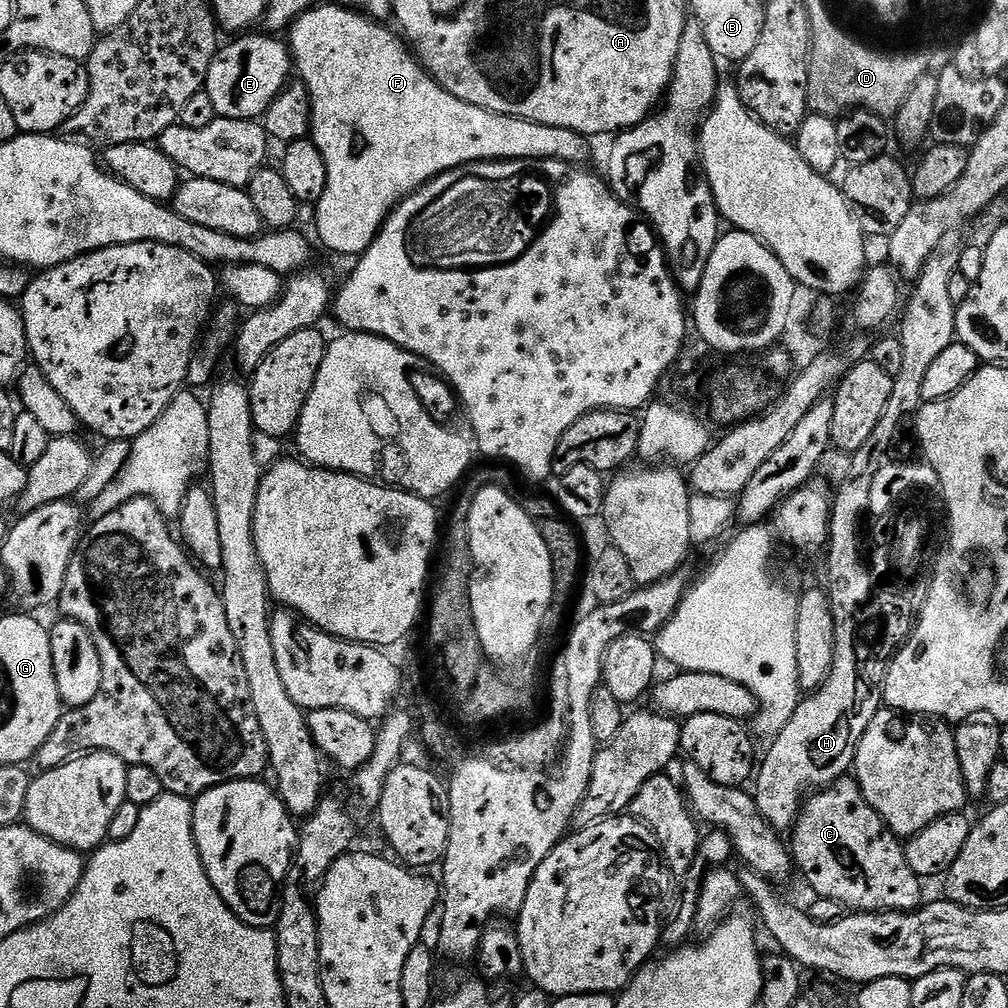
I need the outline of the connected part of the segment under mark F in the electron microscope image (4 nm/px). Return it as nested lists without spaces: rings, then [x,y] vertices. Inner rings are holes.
[[[329,2],[326,6],[310,10],[306,14],[298,17],[295,24],[290,29],[290,51],[292,54],[292,63],[299,79],[303,80],[306,90],[310,94],[312,103],[312,131],[310,139],[312,143],[318,146],[322,158],[326,162],[326,174],[328,175],[328,185],[322,194],[322,198],[315,205],[316,224],[315,231],[320,231],[320,240],[332,252],[337,252],[340,256],[352,256],[359,258],[364,255],[372,243],[376,240],[376,235],[384,227],[384,222],[388,215],[392,213],[393,208],[402,200],[409,199],[427,180],[432,180],[435,176],[440,176],[443,172],[455,173],[463,169],[466,164],[482,164],[489,160],[530,160],[539,162],[541,160],[561,160],[567,164],[585,163],[584,159],[588,156],[589,141],[580,133],[565,128],[551,128],[535,124],[529,120],[519,120],[513,116],[503,116],[494,114],[490,110],[482,110],[478,106],[470,106],[470,102],[462,102],[462,98],[454,98],[433,76],[424,71],[420,61],[410,51],[407,43],[395,31],[384,28],[383,23],[377,22],[364,15],[363,12],[357,12],[347,6],[339,8],[336,2]]]

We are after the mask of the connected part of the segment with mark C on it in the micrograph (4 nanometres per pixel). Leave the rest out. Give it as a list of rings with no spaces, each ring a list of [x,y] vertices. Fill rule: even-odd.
[[[845,778],[843,780],[837,780],[836,783],[830,785],[830,787],[809,795],[801,807],[800,814],[796,818],[795,825],[791,829],[790,835],[792,835],[792,840],[790,839],[790,855],[795,867],[797,869],[800,867],[800,872],[804,875],[804,878],[802,878],[803,883],[814,889],[817,896],[830,898],[834,902],[838,902],[845,910],[855,910],[856,912],[911,912],[921,907],[920,884],[922,884],[922,880],[921,877],[914,874],[914,870],[910,870],[910,866],[906,862],[906,858],[904,857],[904,844],[902,843],[901,837],[893,836],[886,831],[884,821],[881,820],[879,814],[868,805],[855,779]]]

